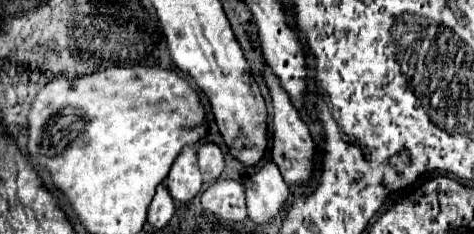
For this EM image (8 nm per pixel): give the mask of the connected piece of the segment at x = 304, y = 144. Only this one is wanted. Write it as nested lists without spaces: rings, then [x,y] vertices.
[[[268,65],[264,67],[264,81],[266,81],[266,87],[272,97],[272,149],[270,149],[272,161],[278,165],[278,169],[288,185],[292,185],[292,183],[302,185],[310,177],[310,171],[312,171],[314,141],[310,137],[306,123],[300,119],[298,109],[290,101],[288,93],[282,89],[280,79],[274,75],[274,71]]]

